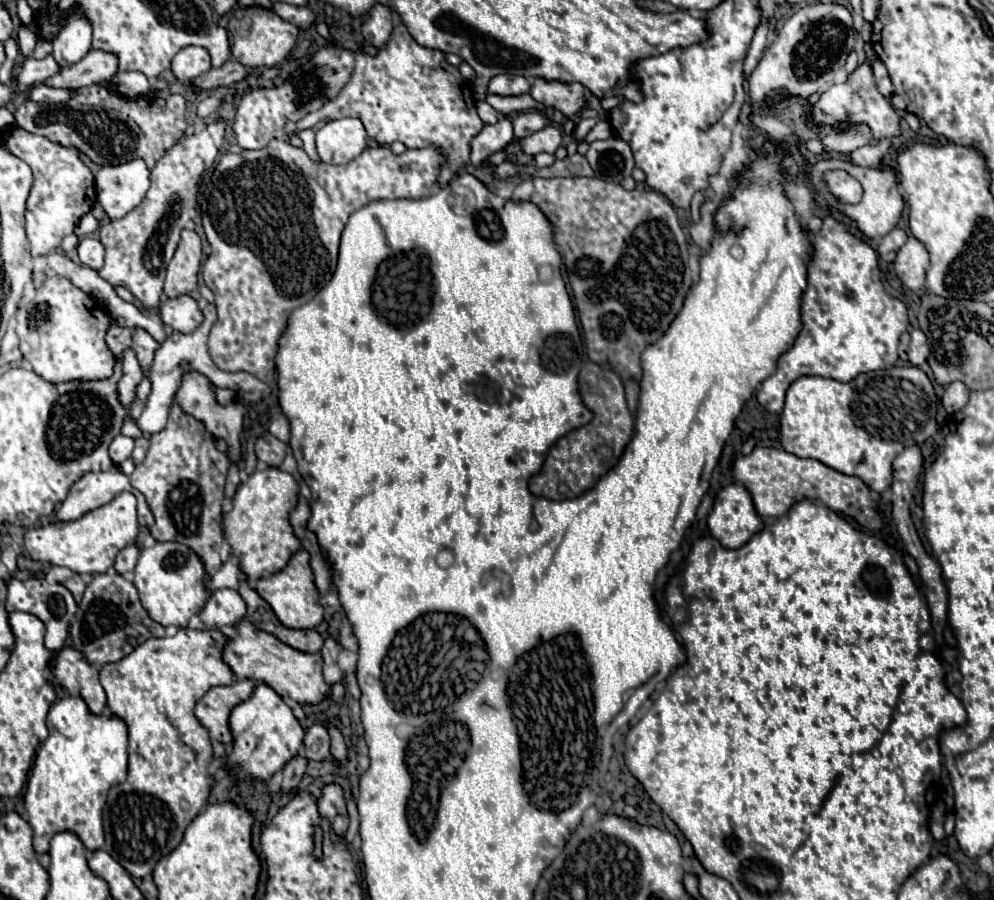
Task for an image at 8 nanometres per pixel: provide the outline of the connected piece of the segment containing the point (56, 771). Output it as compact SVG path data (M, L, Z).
M63 697L51 705L47 715L49 737L37 751L31 777L25 791L25 811L29 817L29 825L33 829L35 851L43 855L49 847L53 835L71 831L75 833L87 851L97 851L103 847L103 805L109 789L117 783L123 783L127 777L127 727L117 717L107 715L91 715L85 701L79 697Z

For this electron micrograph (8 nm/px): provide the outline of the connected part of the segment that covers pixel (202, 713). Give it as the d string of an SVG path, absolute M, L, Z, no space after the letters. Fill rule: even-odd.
M233 676L232 684L225 687L211 687L203 699L195 707L197 721L207 729L211 741L215 743L231 743L229 733L229 713L231 709L249 699L255 683L249 679L237 679Z

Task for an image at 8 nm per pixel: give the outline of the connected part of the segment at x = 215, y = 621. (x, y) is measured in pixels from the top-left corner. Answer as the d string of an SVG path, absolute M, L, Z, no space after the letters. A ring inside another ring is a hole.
M217 589L205 609L201 611L201 619L207 625L235 625L241 617L245 617L247 605L243 603L243 597L235 589Z

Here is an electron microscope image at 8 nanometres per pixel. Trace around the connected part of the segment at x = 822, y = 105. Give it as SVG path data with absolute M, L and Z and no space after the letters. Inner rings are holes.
M867 63L859 65L855 69L855 73L849 75L849 79L843 85L829 87L821 95L821 99L815 103L811 115L813 115L815 125L819 125L819 127L821 125L835 125L835 123L841 123L843 119L851 119L851 121L857 121L857 123L867 123L871 127L871 133L873 133L875 139L899 135L899 115L891 107L891 103L877 91L873 71Z

